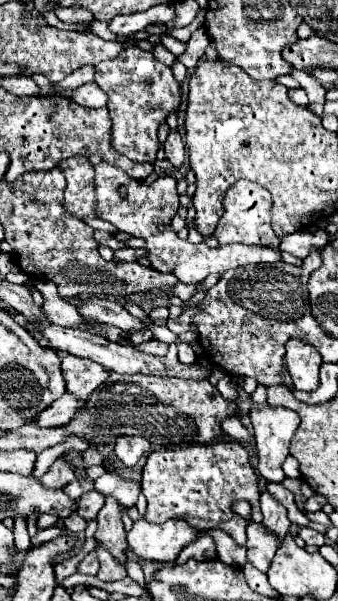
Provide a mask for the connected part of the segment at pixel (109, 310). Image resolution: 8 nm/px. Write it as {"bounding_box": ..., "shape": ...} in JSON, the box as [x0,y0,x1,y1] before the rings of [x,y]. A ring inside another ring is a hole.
{"bounding_box":[78,299,148,333],"shape":[[[84,299],[84,305],[78,309],[82,317],[94,317],[102,323],[114,325],[124,333],[136,333],[148,329],[148,323],[130,315],[122,305],[106,301],[106,299]]]}

